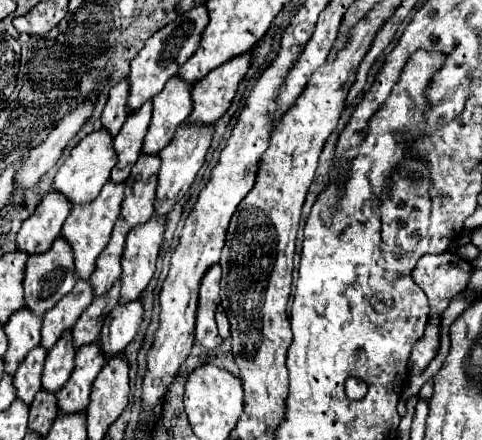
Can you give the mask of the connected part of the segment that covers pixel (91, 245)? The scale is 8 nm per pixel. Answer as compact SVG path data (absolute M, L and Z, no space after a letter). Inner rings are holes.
M107 182L101 190L101 194L87 202L87 204L75 204L71 208L71 214L67 216L65 224L63 224L63 230L61 230L61 236L65 236L71 244L73 244L73 252L75 252L75 272L77 272L77 278L89 278L93 274L93 268L95 268L95 260L97 256L103 252L105 244L109 242L109 236L111 236L111 230L113 230L113 224L117 220L117 216L121 214L121 202L125 198L125 182Z

